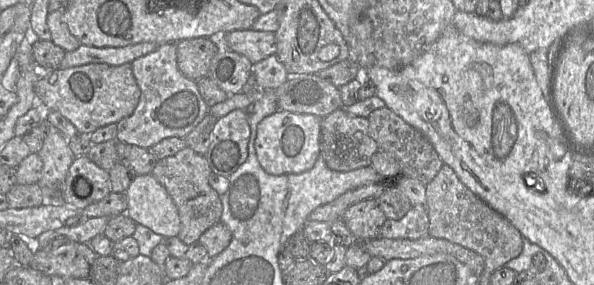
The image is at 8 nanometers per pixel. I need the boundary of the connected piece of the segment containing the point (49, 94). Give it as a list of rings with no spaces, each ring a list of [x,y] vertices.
[[[88,64],[68,69],[41,71],[35,83],[37,104],[44,111],[56,111],[65,117],[81,136],[132,115],[140,100],[140,88],[131,64],[110,66]]]

